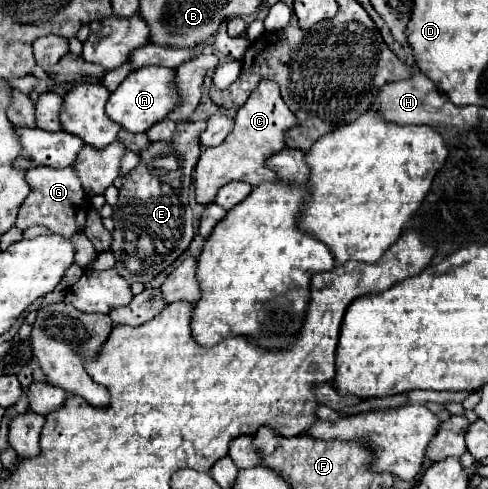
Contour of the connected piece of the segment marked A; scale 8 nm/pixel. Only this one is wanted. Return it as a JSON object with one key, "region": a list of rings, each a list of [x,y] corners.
{"region":[[[146,66],[130,72],[126,80],[118,86],[118,90],[110,94],[106,104],[106,116],[128,132],[146,132],[152,124],[164,120],[168,112],[178,104],[174,74],[174,70],[162,66]]]}

